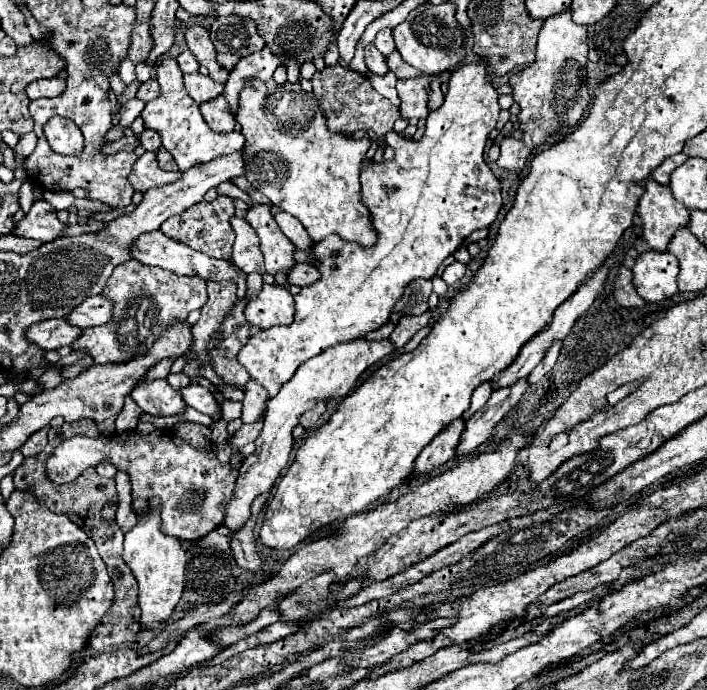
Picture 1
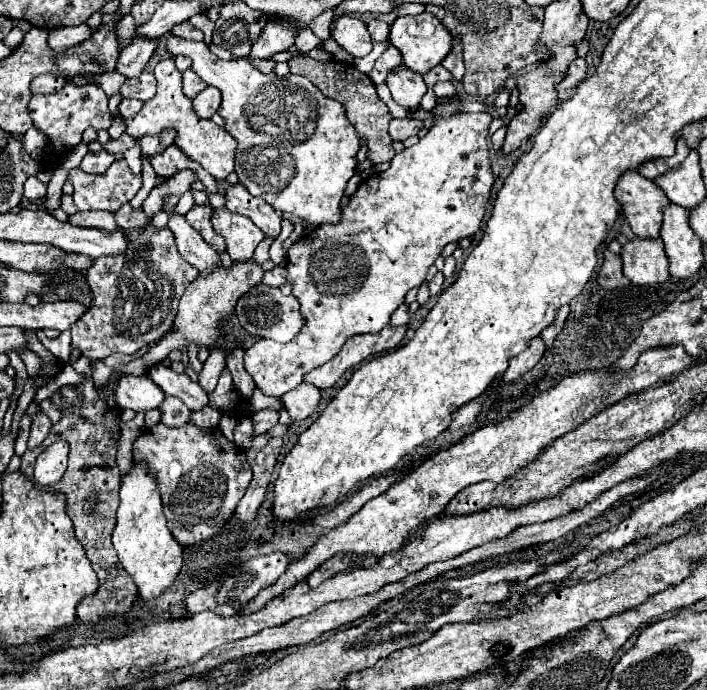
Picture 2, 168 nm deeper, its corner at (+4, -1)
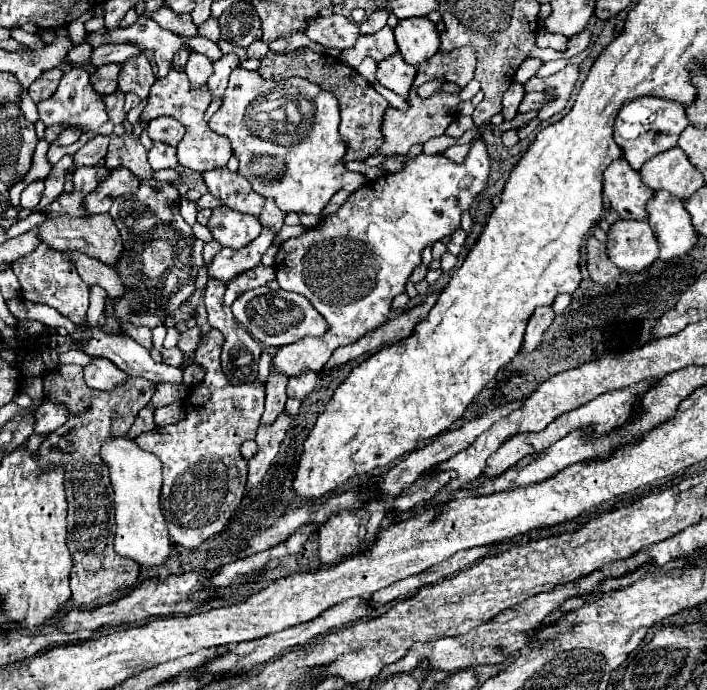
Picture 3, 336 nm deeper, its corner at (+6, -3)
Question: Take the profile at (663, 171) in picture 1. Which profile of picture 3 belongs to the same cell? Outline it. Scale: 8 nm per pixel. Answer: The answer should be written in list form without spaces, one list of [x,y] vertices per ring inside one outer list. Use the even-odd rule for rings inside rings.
[[[643,96],[635,98],[633,102],[623,104],[623,108],[617,114],[615,120],[615,142],[623,150],[623,158],[631,164],[633,170],[639,170],[649,158],[653,158],[659,152],[665,152],[669,148],[677,146],[679,134],[689,124],[685,106],[675,100],[663,100],[655,96]]]

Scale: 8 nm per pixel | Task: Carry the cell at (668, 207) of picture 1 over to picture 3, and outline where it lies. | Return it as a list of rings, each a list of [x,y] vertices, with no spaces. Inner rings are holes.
[[[623,158],[611,162],[603,172],[603,194],[623,220],[647,220],[645,204],[653,196],[653,190],[641,182],[639,172]]]

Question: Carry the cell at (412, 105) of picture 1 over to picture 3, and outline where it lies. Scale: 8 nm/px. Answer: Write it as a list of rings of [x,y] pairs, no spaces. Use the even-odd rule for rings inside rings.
[[[395,52],[393,56],[387,56],[385,62],[379,62],[379,70],[377,70],[377,82],[383,84],[385,88],[393,90],[395,94],[407,98],[411,86],[413,86],[413,78],[417,74],[417,68],[413,64],[407,64],[399,52]]]

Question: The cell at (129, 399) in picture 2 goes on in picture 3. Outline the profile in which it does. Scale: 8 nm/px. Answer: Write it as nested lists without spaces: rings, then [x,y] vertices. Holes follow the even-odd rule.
[[[93,358],[91,364],[83,368],[83,380],[95,390],[111,390],[113,386],[119,386],[119,382],[125,382],[125,376],[123,370],[105,358]]]

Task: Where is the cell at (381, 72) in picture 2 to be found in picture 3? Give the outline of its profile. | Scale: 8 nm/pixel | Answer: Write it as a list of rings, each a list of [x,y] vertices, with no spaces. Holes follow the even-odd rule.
[[[385,26],[379,32],[359,36],[353,48],[341,52],[341,62],[345,62],[351,68],[357,68],[363,62],[363,58],[367,58],[367,56],[381,62],[387,58],[387,54],[391,56],[395,52],[397,52],[397,44],[393,38],[393,28]]]

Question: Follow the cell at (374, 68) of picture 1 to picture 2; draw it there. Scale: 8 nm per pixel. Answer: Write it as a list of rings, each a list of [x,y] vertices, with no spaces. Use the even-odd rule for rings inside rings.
[[[341,16],[339,20],[335,20],[331,24],[331,36],[337,44],[341,44],[355,58],[367,56],[373,48],[367,26],[355,16]]]

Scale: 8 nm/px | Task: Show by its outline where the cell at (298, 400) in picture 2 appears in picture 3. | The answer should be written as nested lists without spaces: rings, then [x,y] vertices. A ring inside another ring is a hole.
[[[301,370],[297,376],[291,376],[287,382],[287,396],[303,400],[315,386],[317,374],[313,370]]]

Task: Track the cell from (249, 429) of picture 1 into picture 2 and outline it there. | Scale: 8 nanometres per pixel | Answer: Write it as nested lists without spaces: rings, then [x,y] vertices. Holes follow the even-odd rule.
[[[267,408],[267,410],[255,412],[255,414],[251,416],[251,420],[253,420],[253,436],[257,436],[257,434],[263,434],[263,432],[267,432],[269,428],[273,428],[273,426],[279,422],[279,414],[277,414],[275,410]]]

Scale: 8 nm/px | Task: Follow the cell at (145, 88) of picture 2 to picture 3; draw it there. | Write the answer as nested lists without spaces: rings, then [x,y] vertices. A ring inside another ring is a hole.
[[[139,54],[135,58],[129,58],[121,64],[121,72],[117,78],[121,92],[135,92],[141,98],[149,96],[149,88],[155,82],[155,74],[151,70],[151,64],[145,54]]]

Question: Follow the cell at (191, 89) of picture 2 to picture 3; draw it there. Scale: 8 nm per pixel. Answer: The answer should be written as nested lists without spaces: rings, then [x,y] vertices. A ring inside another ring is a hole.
[[[193,52],[193,54],[189,56],[189,60],[187,60],[187,66],[185,66],[183,70],[185,70],[185,74],[189,76],[189,80],[193,82],[193,86],[201,86],[201,84],[205,84],[205,82],[209,80],[209,76],[213,74],[213,62],[211,62],[207,56]]]

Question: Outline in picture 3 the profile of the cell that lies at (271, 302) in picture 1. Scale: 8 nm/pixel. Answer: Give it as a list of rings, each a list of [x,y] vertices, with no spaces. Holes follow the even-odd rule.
[[[267,286],[253,288],[245,292],[241,298],[237,298],[231,306],[235,320],[261,344],[265,346],[285,346],[291,342],[299,342],[307,336],[323,336],[329,330],[329,324],[325,318],[311,306],[311,302],[295,292],[285,292],[285,290],[271,290]]]

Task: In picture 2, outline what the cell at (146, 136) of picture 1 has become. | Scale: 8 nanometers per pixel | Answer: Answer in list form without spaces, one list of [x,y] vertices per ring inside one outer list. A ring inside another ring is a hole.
[[[123,134],[123,136],[117,138],[117,140],[109,140],[109,142],[105,144],[105,150],[113,152],[113,154],[125,154],[131,146],[135,146],[135,140],[133,140],[129,134]]]

